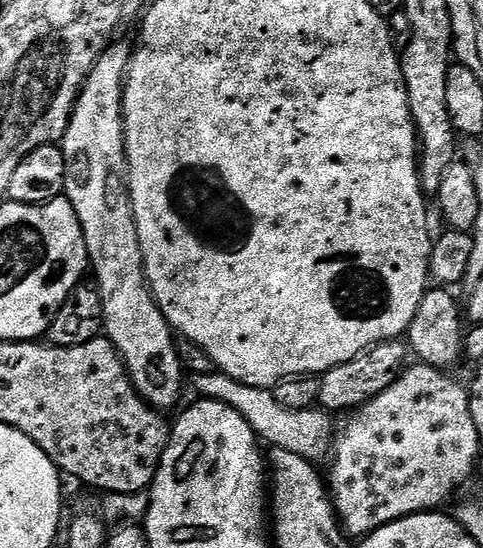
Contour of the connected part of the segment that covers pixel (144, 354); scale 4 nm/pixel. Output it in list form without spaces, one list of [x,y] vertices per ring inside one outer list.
[[[121,39],[115,40],[100,55],[100,59],[86,76],[81,91],[78,92],[66,134],[62,136],[60,142],[66,164],[64,196],[72,203],[76,219],[80,219],[80,227],[84,231],[92,277],[94,273],[93,280],[102,296],[102,324],[105,336],[109,337],[110,342],[118,348],[118,353],[126,364],[126,372],[130,374],[130,381],[143,401],[159,411],[167,411],[166,409],[172,408],[182,397],[184,366],[178,357],[175,334],[146,283],[146,268],[142,262],[134,208],[130,205],[126,167],[126,128],[122,122],[122,86],[126,83],[126,69],[130,65],[131,56],[131,46],[126,46]]]

